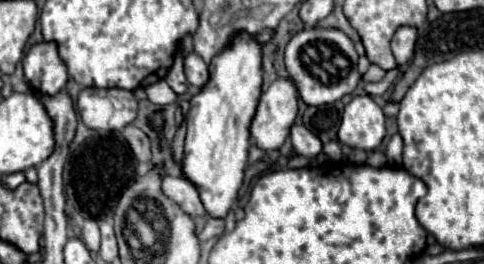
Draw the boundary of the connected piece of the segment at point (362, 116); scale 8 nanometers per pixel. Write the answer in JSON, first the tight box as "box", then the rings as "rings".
{"box":[339,95,385,151],"rings":[[[369,95],[353,97],[353,101],[347,103],[343,111],[339,141],[355,149],[373,151],[381,145],[383,137],[385,137],[383,109]]]}

